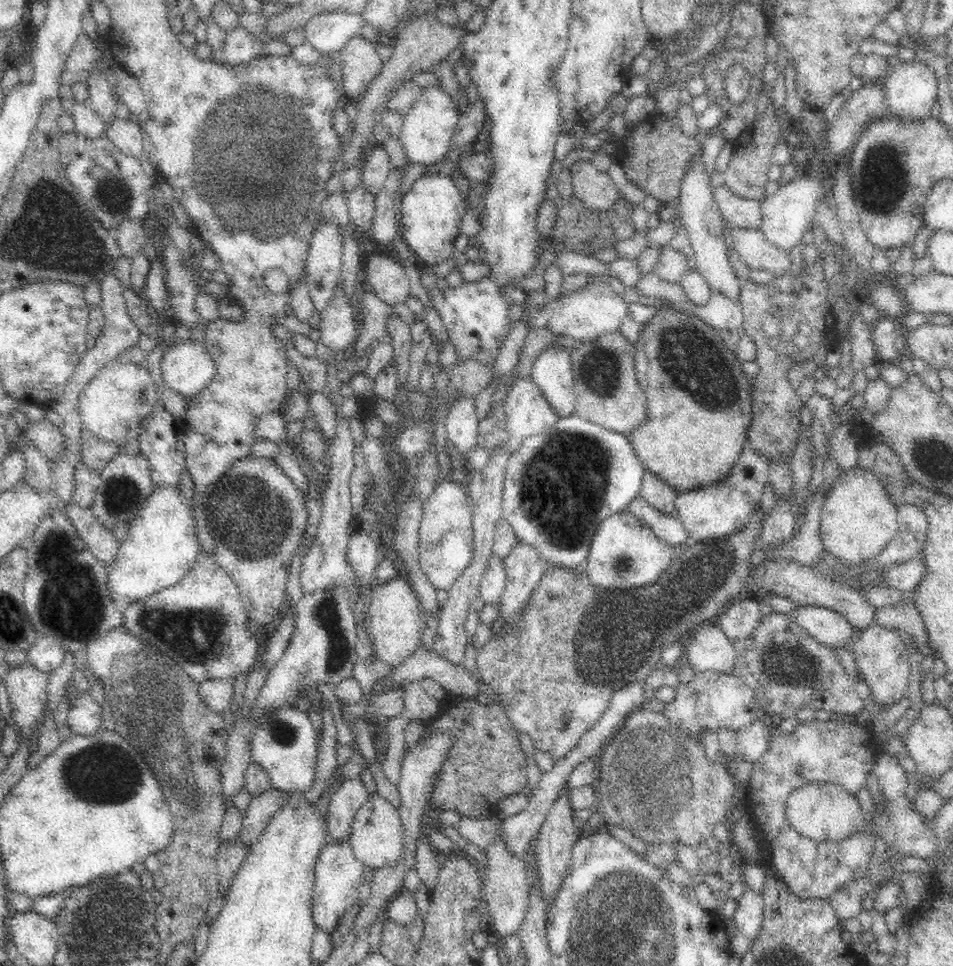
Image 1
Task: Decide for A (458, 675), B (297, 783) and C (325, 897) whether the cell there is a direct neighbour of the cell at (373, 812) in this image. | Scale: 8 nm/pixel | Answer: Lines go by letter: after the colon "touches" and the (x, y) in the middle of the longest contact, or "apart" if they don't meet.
A: apart
B: apart
C: touches (353, 853)

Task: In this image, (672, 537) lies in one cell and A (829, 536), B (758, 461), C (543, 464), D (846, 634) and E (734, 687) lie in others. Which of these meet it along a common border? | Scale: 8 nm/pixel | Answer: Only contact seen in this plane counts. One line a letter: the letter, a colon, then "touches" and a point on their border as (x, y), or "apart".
A: apart
B: touches (683, 525)
C: touches (631, 501)
D: apart
E: apart

